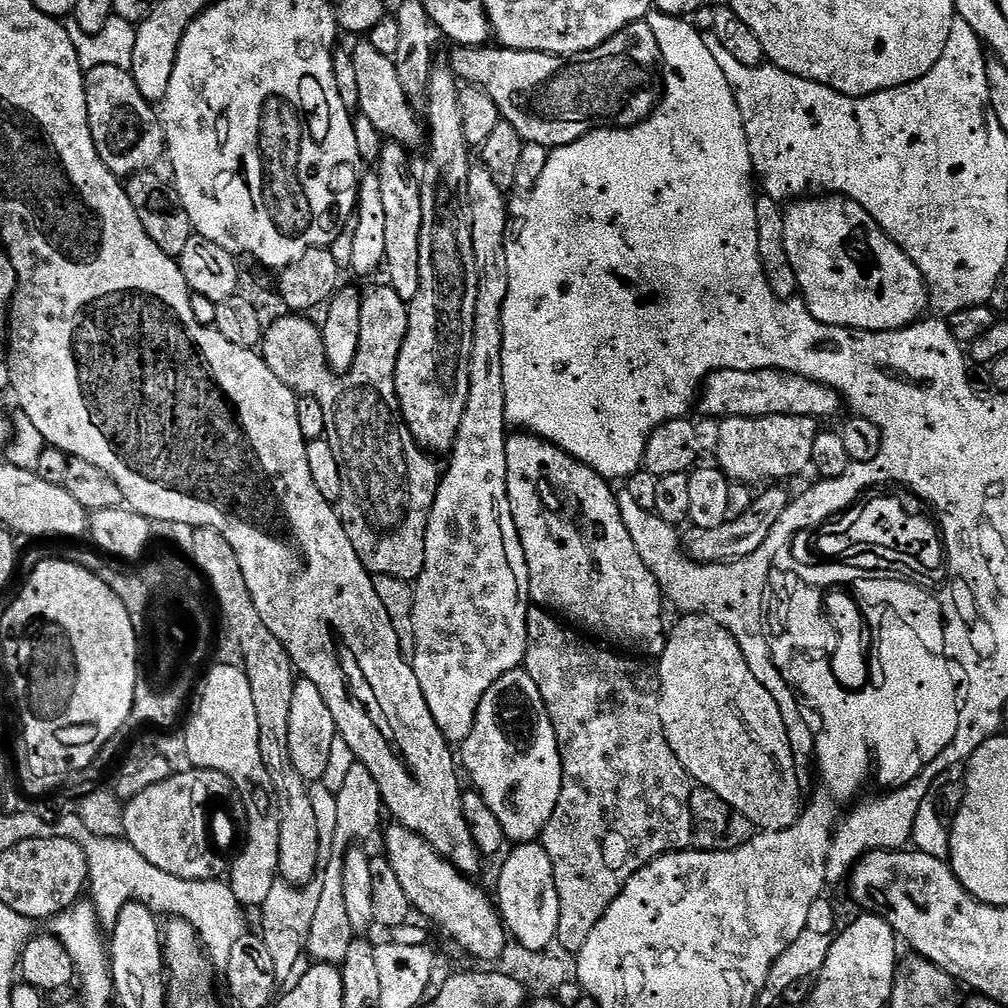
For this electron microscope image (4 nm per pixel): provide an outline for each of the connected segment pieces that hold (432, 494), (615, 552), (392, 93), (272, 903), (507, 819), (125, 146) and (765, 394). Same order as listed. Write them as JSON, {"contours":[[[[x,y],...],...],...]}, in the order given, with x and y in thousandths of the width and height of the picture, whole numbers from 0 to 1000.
{"contours":[[[[379,284],[371,287],[365,294],[361,294],[358,299],[357,306],[357,325],[356,325],[356,341],[352,359],[349,366],[340,371],[334,371],[328,362],[325,361],[324,351],[321,350],[321,335],[316,324],[313,325],[306,318],[307,314],[302,312],[282,312],[286,313],[278,313],[266,326],[261,326],[260,337],[262,333],[262,345],[260,344],[260,352],[262,357],[268,363],[268,367],[272,367],[272,371],[281,379],[288,388],[301,391],[307,389],[312,396],[317,400],[317,405],[321,408],[321,413],[325,416],[325,430],[323,436],[330,442],[330,448],[334,452],[334,460],[340,469],[341,485],[338,490],[338,497],[335,499],[335,507],[337,517],[341,520],[343,530],[347,534],[347,538],[351,542],[351,546],[357,552],[357,556],[361,559],[362,563],[370,572],[386,571],[387,573],[395,573],[396,575],[404,575],[412,577],[417,574],[421,559],[423,558],[423,526],[425,525],[425,509],[429,507],[429,499],[433,493],[433,483],[437,481],[438,465],[433,465],[433,460],[426,454],[426,451],[419,447],[418,441],[413,439],[413,436],[409,434],[409,428],[401,422],[401,415],[397,412],[397,401],[393,397],[391,388],[391,378],[393,376],[394,353],[398,349],[401,341],[402,333],[405,330],[406,313],[405,302],[403,298],[399,298],[398,294],[389,286]]],[[[512,431],[516,433],[505,432],[500,438],[500,449],[502,450],[502,478],[504,479],[504,507],[508,509],[508,524],[510,525],[511,535],[514,537],[515,547],[520,553],[524,563],[524,576],[527,583],[524,586],[527,598],[537,605],[543,605],[576,624],[584,623],[591,631],[596,631],[604,640],[612,644],[624,643],[627,647],[636,647],[639,651],[654,653],[659,647],[659,642],[663,636],[663,627],[661,619],[659,623],[659,595],[660,592],[655,586],[655,579],[649,573],[649,569],[637,558],[633,546],[629,542],[629,534],[625,534],[625,526],[621,524],[615,509],[615,498],[612,489],[607,489],[608,481],[594,472],[585,462],[581,462],[575,456],[571,456],[564,448],[559,448],[553,440],[546,440],[542,437],[536,436],[531,431]]],[[[360,42],[348,49],[351,70],[354,74],[354,100],[356,110],[370,122],[378,136],[392,142],[410,145],[422,138],[423,127],[408,107],[407,98],[396,79],[396,69],[390,57],[376,53],[366,42]]],[[[274,873],[266,891],[261,893],[258,899],[258,904],[260,904],[258,925],[268,943],[268,950],[272,953],[275,971],[282,972],[286,969],[291,964],[298,948],[301,949],[305,945],[308,919],[311,918],[317,891],[319,891],[319,879],[315,873],[301,879]]],[[[503,667],[482,685],[470,720],[459,734],[456,746],[454,742],[459,765],[462,770],[464,765],[467,781],[490,804],[490,812],[498,815],[505,834],[535,834],[552,803],[560,779],[560,761],[538,688],[534,688],[534,681],[524,667]]],[[[115,64],[86,68],[83,92],[87,102],[89,133],[100,161],[119,177],[150,168],[155,154],[164,150],[165,143],[157,134],[156,112],[152,104],[141,97],[130,70]]],[[[771,365],[760,367],[720,367],[707,369],[700,378],[700,384],[696,389],[696,401],[698,397],[698,409],[709,415],[725,415],[735,413],[741,417],[751,417],[757,413],[799,413],[811,419],[816,419],[820,413],[829,413],[835,406],[835,394],[823,383],[819,383],[811,377],[800,375],[796,371],[788,371]]]]}

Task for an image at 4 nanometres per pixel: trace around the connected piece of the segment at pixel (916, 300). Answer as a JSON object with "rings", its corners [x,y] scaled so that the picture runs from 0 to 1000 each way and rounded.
{"rings":[[[813,192],[783,201],[778,210],[778,243],[792,276],[793,293],[812,319],[850,329],[886,329],[910,320],[920,311],[917,309],[923,303],[923,291],[912,261],[899,253],[867,220],[864,212],[843,196]]]}

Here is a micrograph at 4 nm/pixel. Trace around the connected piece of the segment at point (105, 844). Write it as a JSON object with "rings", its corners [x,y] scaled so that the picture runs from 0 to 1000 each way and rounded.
{"rings":[[[88,825],[83,829],[79,834],[87,850],[89,893],[94,897],[97,911],[104,922],[111,923],[115,920],[124,899],[140,897],[160,910],[179,909],[187,913],[188,919],[196,923],[211,957],[225,957],[228,942],[232,942],[232,935],[236,935],[236,931],[244,928],[242,921],[244,901],[232,889],[226,875],[218,871],[213,873],[173,871],[173,867],[165,867],[165,863],[157,863],[157,859],[145,855],[145,851],[141,851],[141,847],[137,847],[137,843],[133,843],[133,839],[122,831],[100,832]]]}

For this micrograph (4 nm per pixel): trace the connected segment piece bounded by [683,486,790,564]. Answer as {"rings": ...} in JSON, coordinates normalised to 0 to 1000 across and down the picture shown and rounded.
{"rings":[[[762,482],[758,489],[750,496],[750,501],[743,508],[738,508],[734,513],[723,514],[716,522],[708,526],[687,524],[679,532],[678,543],[682,551],[686,552],[691,560],[716,560],[727,556],[741,556],[749,548],[755,547],[766,527],[771,527],[776,510],[782,506],[784,491],[781,483]]]}

